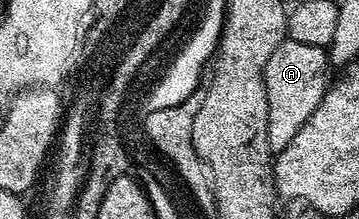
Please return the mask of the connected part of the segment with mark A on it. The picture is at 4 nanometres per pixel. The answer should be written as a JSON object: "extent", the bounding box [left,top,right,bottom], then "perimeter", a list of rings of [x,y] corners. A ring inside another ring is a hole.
{"extent":[266,40,328,150],"perimeter":[[[284,40],[266,68],[266,94],[268,95],[268,143],[271,150],[288,147],[296,139],[296,131],[308,123],[308,115],[320,107],[328,88],[328,53],[326,49],[312,47],[312,43],[296,43]]]}

